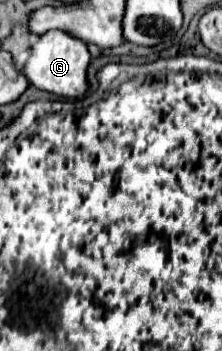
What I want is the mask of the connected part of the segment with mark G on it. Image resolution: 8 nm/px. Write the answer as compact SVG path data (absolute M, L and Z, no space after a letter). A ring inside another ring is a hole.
M47 31L41 37L41 41L31 47L31 57L23 73L29 79L29 83L41 91L49 91L65 99L81 99L89 91L89 79L87 79L89 63L91 63L91 53L85 41L65 31Z

